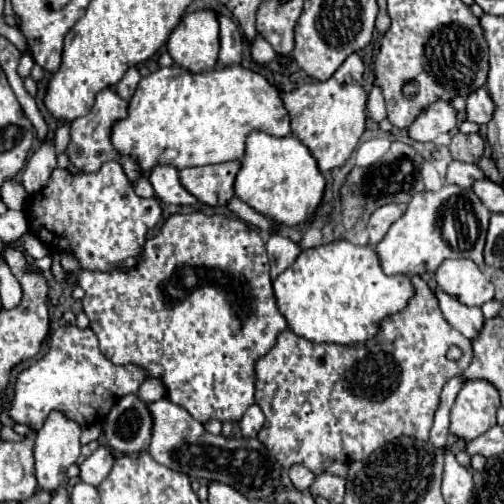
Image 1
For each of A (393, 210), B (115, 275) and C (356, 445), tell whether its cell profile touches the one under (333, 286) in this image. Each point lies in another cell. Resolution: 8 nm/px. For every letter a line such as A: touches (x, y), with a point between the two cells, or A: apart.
A: touches (369, 238)
B: touches (277, 305)
C: touches (368, 338)

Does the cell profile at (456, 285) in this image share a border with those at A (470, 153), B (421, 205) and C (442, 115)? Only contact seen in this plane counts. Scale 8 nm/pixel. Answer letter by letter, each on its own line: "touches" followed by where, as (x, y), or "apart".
A: apart
B: touches (461, 257)
C: apart

